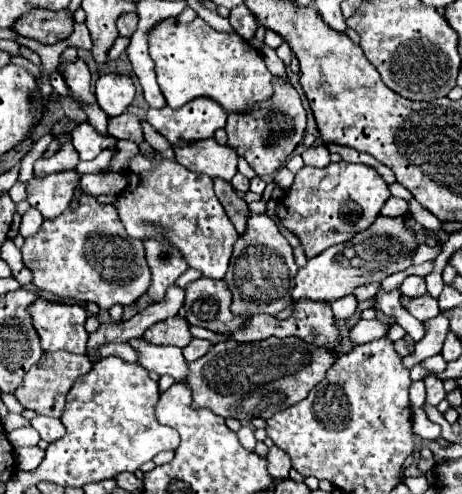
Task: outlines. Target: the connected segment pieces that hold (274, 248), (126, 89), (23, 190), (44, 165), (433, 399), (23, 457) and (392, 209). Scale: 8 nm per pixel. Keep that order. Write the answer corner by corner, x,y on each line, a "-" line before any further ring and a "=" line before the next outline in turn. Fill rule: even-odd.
250,214
248,228
234,244
230,268
224,276
224,282
232,292
230,310
234,310
238,316
276,316
290,304
284,302
284,296
290,296
290,278
296,274
296,270
298,264
294,260
294,250
278,232
276,224
266,214
-
284,272
288,272
288,276
284,276
=
102,74
96,80
96,100
98,106
108,116
120,116
126,112
134,98
134,84
130,76
124,74
=
16,182
12,188
10,188
10,198
18,204
18,202
22,202
22,200
26,200
28,198
28,182
=
64,144
59,151
50,158
38,159
34,163
34,175
44,177
49,174
73,169
79,163
79,155
73,144
=
430,374
430,376
424,378
424,384
426,384
426,402
424,402
424,408
426,406
438,406
446,396
442,380
436,378
434,374
=
18,446
18,448
14,448
14,458
16,458
16,464
20,470
34,470
42,462
44,450
40,450
38,446
32,446
32,448
=
390,196
388,200
386,200
386,204
382,206
382,216
400,216
400,214
404,214
408,208
406,208
406,202
404,200
400,200
400,198
394,198
394,196

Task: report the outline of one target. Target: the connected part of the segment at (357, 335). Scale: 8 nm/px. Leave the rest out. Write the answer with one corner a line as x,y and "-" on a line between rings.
360,320
354,328
350,328
350,340
354,344
364,344
376,338
382,338
390,326
378,320

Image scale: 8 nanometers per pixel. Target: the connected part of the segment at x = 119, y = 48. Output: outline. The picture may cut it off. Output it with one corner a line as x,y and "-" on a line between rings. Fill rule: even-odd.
117,37
113,46
108,52
108,59
109,60
116,60
119,56
127,49
130,43
130,38
126,37

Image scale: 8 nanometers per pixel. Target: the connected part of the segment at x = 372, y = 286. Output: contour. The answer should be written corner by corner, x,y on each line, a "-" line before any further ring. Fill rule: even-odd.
370,282
370,284
356,286
354,288
354,296
356,296
358,302
364,302
364,300
370,300
378,290
380,290
380,282

